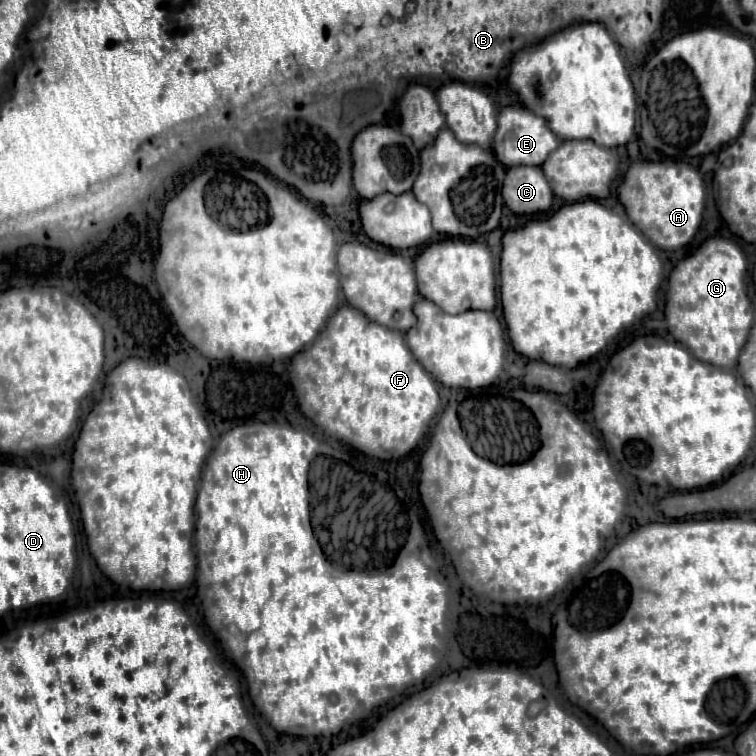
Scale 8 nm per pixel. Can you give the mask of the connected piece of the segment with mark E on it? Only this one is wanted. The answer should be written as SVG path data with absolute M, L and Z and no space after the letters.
M505 107L505 109L501 109L497 125L499 127L497 127L497 133L495 133L493 151L495 151L495 157L505 167L517 167L517 165L539 167L539 165L545 163L545 157L549 157L549 153L553 153L553 149L557 149L557 145L561 143L557 139L557 135L545 125L545 121L541 121L541 117L533 115L525 107Z

